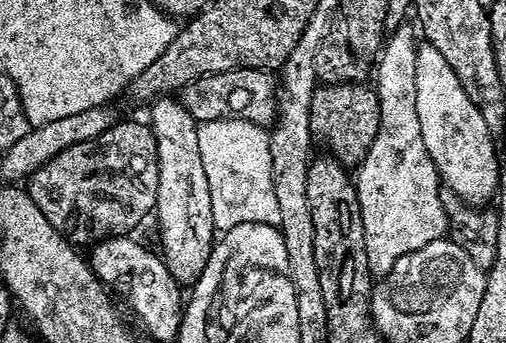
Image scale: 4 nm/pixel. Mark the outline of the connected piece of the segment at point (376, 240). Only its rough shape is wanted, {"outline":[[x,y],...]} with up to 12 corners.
{"outline":[[419,37],[379,54],[381,122],[355,171],[377,279],[442,240],[443,182],[415,111]]}

